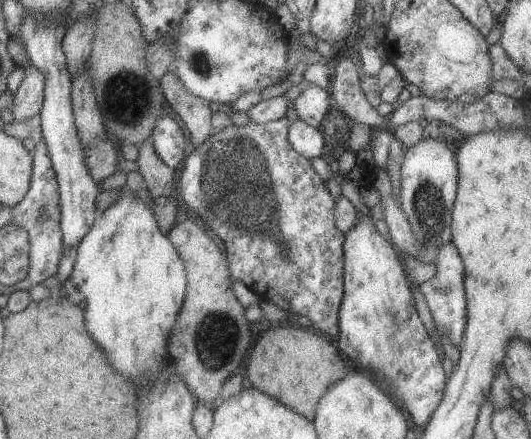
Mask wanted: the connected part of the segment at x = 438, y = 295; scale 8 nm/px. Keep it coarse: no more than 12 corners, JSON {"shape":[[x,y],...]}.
{"shape":[[452,242],[420,284],[435,325],[461,348],[467,320],[464,264]]}

